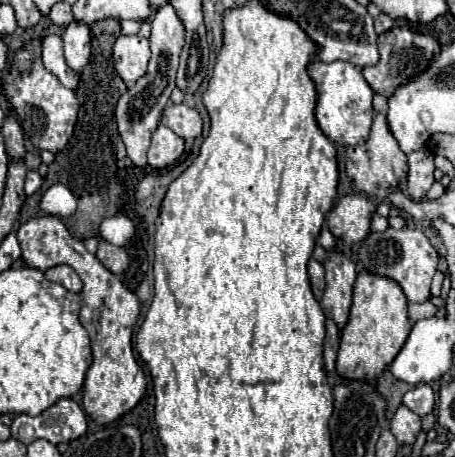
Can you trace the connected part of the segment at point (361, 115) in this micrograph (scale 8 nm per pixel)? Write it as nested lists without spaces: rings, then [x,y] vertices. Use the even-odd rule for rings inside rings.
[[[311,62],[309,64],[309,76],[315,82],[317,88],[317,106],[315,106],[315,118],[323,134],[341,144],[341,146],[351,146],[351,144],[363,144],[369,136],[371,120],[373,120],[373,90],[365,82],[361,68],[351,64],[351,62]]]

